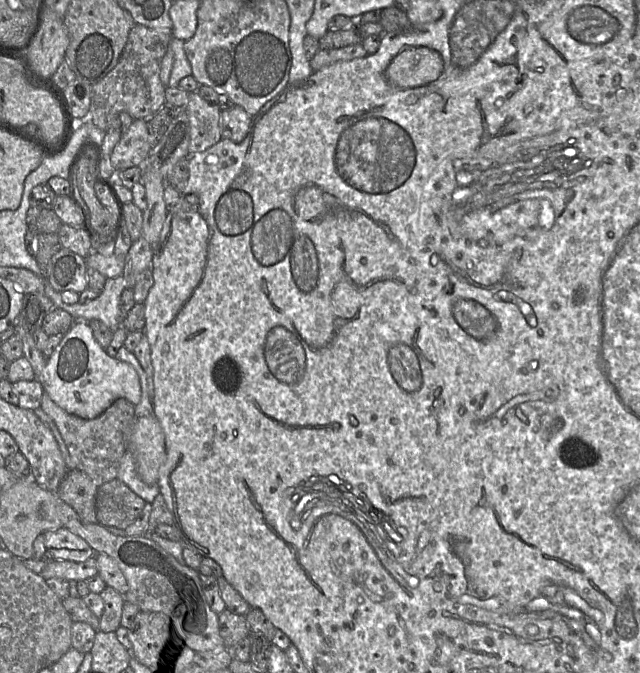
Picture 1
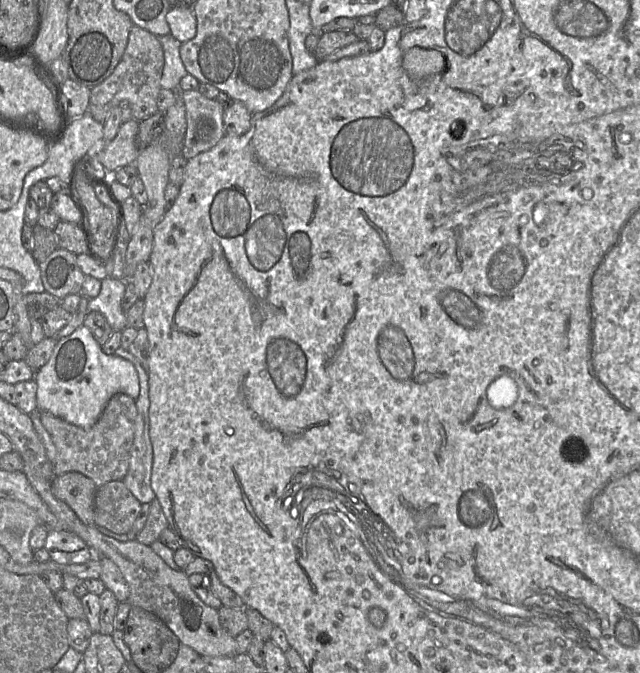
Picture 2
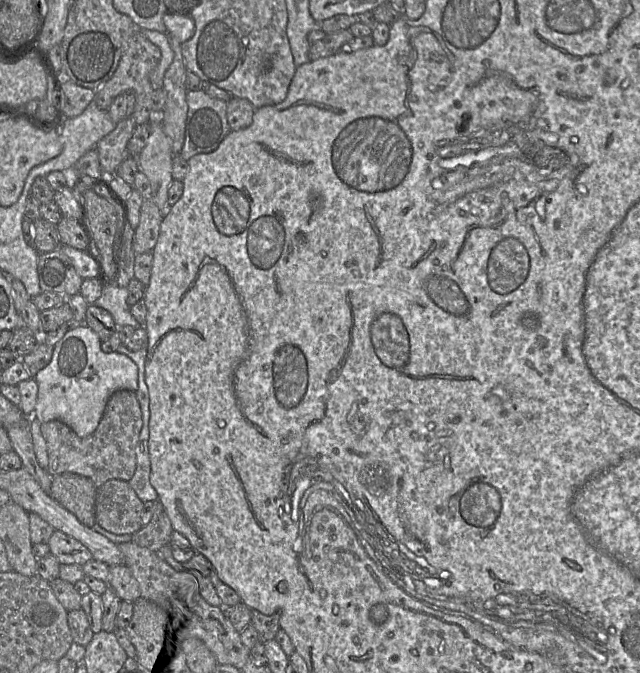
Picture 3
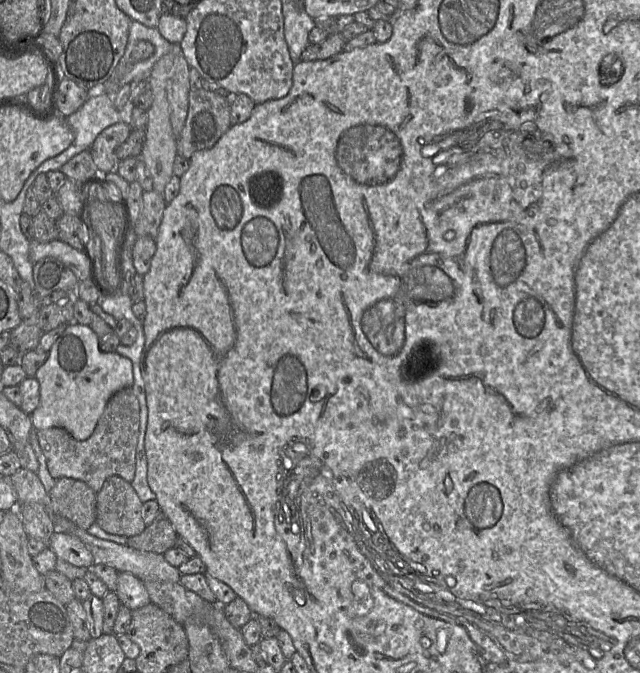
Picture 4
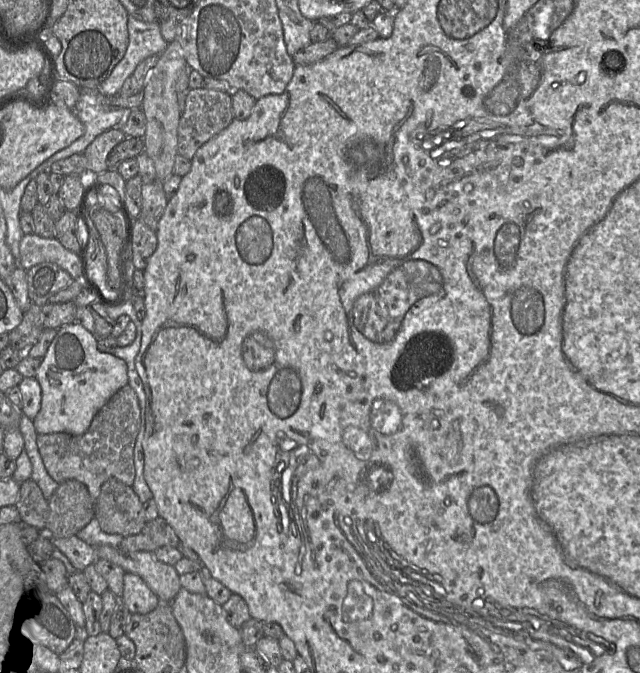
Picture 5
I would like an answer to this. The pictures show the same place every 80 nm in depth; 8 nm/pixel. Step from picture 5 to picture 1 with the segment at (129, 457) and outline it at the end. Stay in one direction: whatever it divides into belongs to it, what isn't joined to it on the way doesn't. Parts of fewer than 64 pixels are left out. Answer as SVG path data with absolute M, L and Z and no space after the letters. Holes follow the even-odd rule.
M43 392L40 407L53 420L65 442L69 458L64 461L68 470L85 472L98 487L117 478L121 459L127 450L128 435L136 419L135 405L119 398L98 417L83 419L63 410Z

